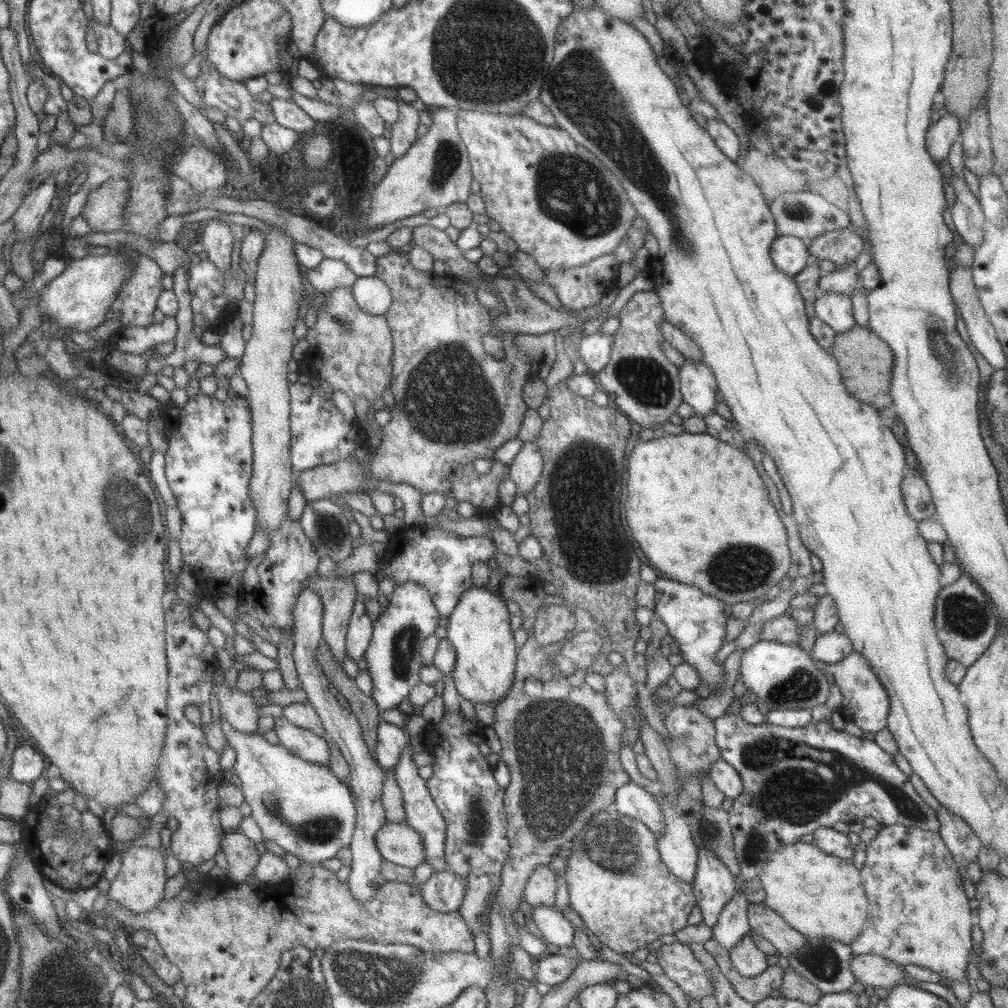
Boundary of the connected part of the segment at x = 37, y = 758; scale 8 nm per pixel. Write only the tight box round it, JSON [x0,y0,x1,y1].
[8,740,45,782]

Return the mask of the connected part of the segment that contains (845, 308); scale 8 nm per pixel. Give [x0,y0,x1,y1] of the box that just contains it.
[814,292,855,333]

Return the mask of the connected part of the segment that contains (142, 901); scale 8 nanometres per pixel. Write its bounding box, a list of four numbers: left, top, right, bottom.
[107,845,168,914]

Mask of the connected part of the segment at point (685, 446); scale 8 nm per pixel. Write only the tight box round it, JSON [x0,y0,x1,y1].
[625,431,790,605]

